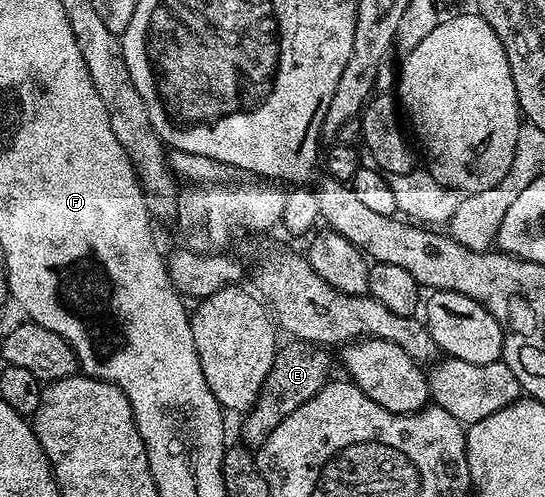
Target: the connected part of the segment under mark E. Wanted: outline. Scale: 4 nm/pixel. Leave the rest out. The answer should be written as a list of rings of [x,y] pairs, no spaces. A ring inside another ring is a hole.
[[[292,341],[290,345],[283,344],[276,352],[273,367],[269,371],[268,378],[261,385],[257,401],[245,414],[240,429],[239,440],[241,444],[252,451],[262,447],[268,436],[290,415],[296,411],[296,407],[303,406],[308,399],[323,388],[329,380],[330,359],[325,350],[316,348],[305,342]]]

